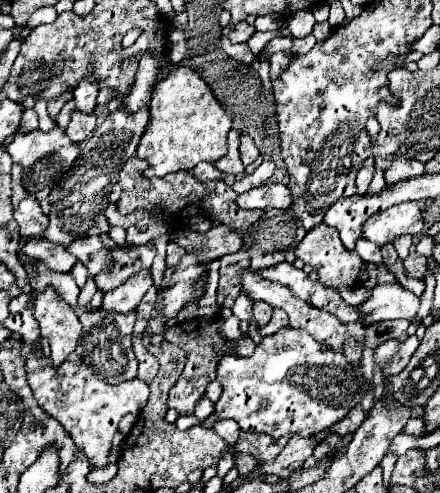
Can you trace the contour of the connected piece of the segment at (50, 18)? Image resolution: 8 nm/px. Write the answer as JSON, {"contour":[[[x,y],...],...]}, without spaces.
{"contour":[[[44,7],[36,10],[27,20],[26,25],[34,28],[40,24],[48,24],[55,21],[58,14],[54,7]]]}

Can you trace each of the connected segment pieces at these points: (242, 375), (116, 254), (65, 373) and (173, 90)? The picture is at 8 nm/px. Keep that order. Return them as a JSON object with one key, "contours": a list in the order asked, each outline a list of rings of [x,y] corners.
{"contours":[[[[292,326],[282,328],[274,336],[266,336],[250,358],[224,356],[218,364],[218,382],[222,384],[222,396],[216,402],[214,414],[206,420],[180,416],[176,422],[178,430],[192,426],[212,428],[214,420],[232,418],[244,432],[264,432],[276,440],[282,436],[308,438],[346,418],[370,388],[360,366],[348,362],[342,352],[324,348],[324,344],[312,340],[302,328]]],[[[152,244],[146,246],[132,246],[132,250],[124,252],[124,250],[112,250],[112,258],[114,258],[114,266],[108,272],[102,272],[100,276],[96,276],[96,286],[100,292],[110,292],[112,288],[120,286],[126,278],[130,278],[132,274],[150,268],[156,250]]],[[[26,308],[18,314],[10,314],[4,320],[4,328],[10,332],[18,332],[22,336],[22,356],[26,358],[26,378],[38,400],[40,408],[44,408],[52,418],[56,418],[72,440],[80,440],[80,448],[88,456],[94,468],[104,468],[108,464],[110,442],[112,436],[118,432],[118,422],[124,414],[134,412],[138,414],[140,408],[148,402],[148,384],[134,378],[122,384],[108,384],[98,378],[90,366],[82,362],[82,358],[74,352],[66,358],[62,366],[54,366],[48,356],[36,356],[34,344],[40,344],[40,328],[32,316],[32,308]]],[[[188,66],[172,68],[168,76],[156,84],[150,114],[152,118],[136,150],[136,156],[150,166],[144,172],[148,178],[192,170],[198,162],[216,162],[228,152],[226,136],[232,128],[232,118],[222,110],[208,84]]]]}

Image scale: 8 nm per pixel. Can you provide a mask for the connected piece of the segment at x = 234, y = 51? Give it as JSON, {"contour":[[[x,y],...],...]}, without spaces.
{"contour":[[[222,38],[222,46],[224,46],[224,52],[234,60],[240,60],[246,64],[250,64],[254,60],[254,54],[248,44],[232,44],[228,38]]]}

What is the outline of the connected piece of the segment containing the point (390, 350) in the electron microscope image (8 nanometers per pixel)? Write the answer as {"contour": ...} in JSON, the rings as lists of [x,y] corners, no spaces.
{"contour":[[[388,340],[388,342],[380,344],[380,346],[376,348],[376,354],[374,354],[376,364],[384,364],[384,362],[396,352],[396,346],[398,346],[398,340]]]}

